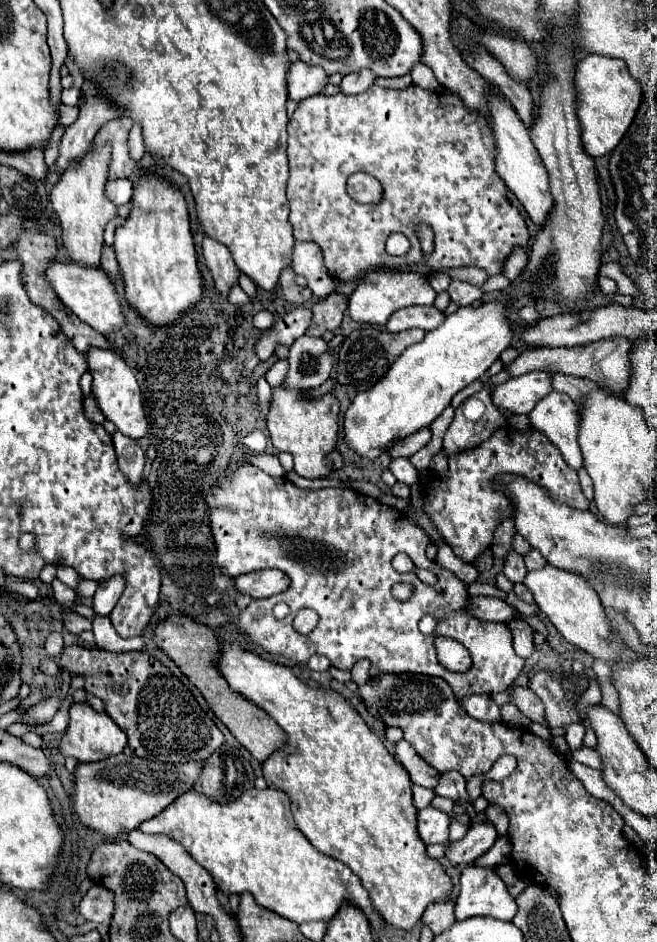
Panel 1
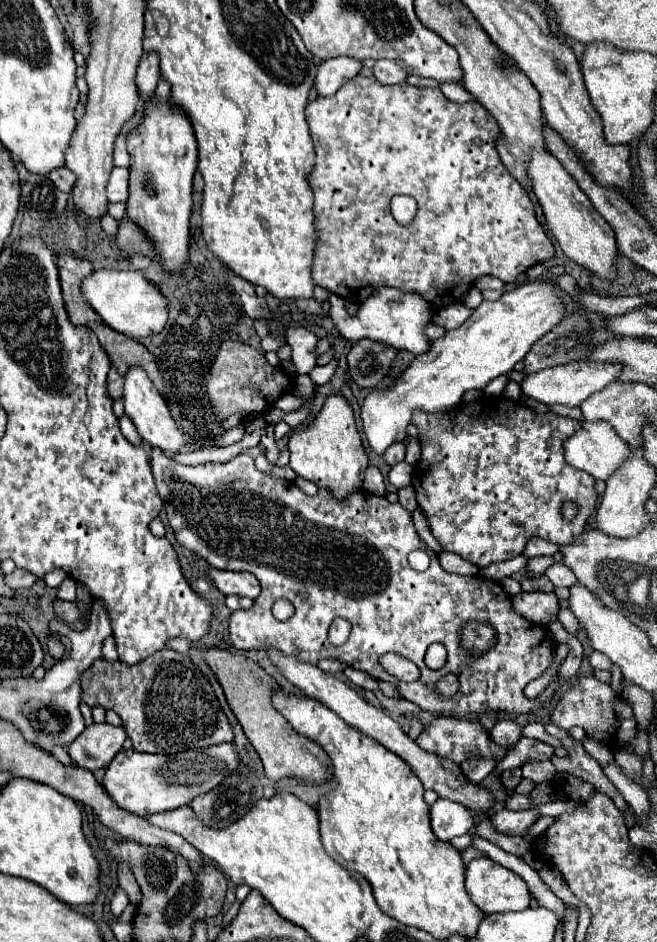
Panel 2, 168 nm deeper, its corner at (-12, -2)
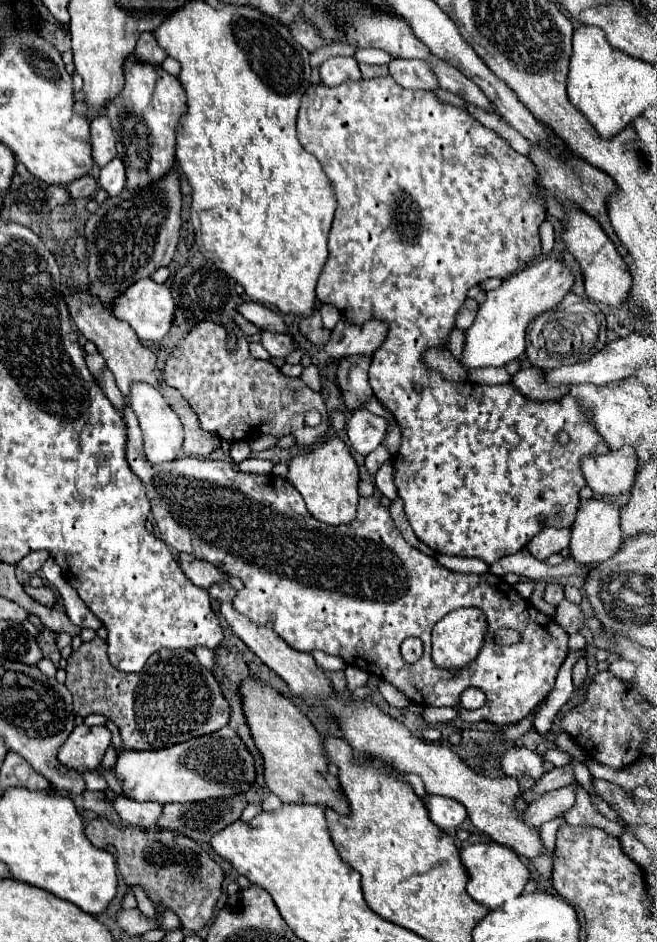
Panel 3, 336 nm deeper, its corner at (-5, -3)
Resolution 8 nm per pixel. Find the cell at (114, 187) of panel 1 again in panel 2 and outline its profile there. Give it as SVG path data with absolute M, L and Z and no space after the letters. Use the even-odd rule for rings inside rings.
M114 168L108 180L108 200L110 202L128 202L130 172L128 168Z

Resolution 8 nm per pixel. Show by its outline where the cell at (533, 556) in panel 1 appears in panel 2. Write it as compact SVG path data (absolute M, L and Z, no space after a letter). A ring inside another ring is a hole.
M554 562L548 570L546 570L546 576L548 576L548 580L554 584L554 586L572 586L572 584L576 584L576 576L574 576L574 572L568 568L568 566L564 566L562 562Z

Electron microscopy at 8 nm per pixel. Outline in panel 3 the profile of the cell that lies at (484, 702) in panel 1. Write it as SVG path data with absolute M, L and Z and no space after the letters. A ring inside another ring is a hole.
M511 747L503 759L503 771L509 777L515 777L521 785L523 791L527 791L527 787L533 787L547 771L543 767L543 757L539 757L537 753L525 749L525 747Z

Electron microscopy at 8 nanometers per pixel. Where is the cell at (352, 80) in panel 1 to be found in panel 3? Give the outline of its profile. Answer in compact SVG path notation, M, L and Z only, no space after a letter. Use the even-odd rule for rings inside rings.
M393 59L389 63L391 77L407 89L425 89L435 91L439 89L439 81L427 61L421 59Z

